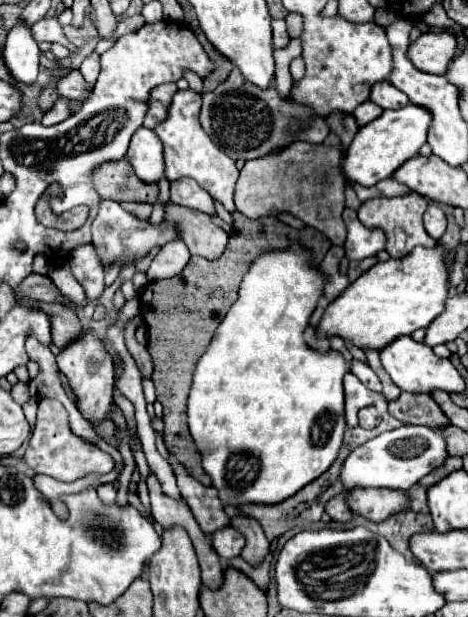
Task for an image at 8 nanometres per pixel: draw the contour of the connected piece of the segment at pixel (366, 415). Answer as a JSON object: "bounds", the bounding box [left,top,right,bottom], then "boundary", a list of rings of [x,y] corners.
{"bounds":[358,406,380,428],"boundary":[[[366,406],[366,408],[362,408],[360,412],[358,412],[358,422],[360,422],[360,426],[362,428],[376,428],[378,424],[380,424],[380,414],[376,412],[376,408],[374,406]]]}

